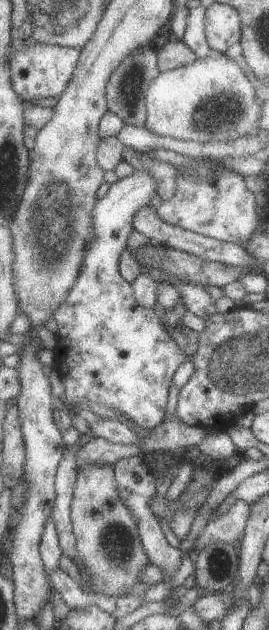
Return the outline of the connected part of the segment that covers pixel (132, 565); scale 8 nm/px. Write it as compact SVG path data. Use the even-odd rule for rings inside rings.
M81 466L75 473L75 482L69 504L71 532L75 538L75 558L81 562L78 573L85 580L90 594L121 595L121 592L139 582L137 574L150 564L139 542L137 526L117 496L114 470L111 466Z

